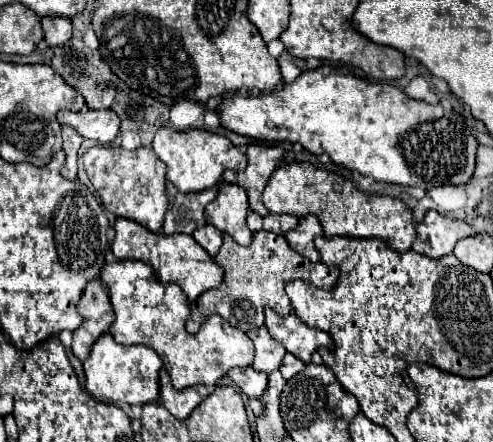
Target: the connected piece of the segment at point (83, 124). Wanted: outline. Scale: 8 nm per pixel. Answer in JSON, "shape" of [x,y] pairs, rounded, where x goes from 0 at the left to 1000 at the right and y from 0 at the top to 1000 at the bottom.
{"shape":[[[122,249],[118,276],[146,285],[162,308],[195,317],[199,326],[227,326],[243,290],[243,267],[227,249]]]}

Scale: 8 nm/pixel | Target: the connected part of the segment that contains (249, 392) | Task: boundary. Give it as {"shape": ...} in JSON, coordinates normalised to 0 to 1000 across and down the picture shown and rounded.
{"shape":[[[475,833],[458,846],[475,873],[483,873],[503,900],[527,900],[540,882],[544,851],[535,842],[519,842],[515,833]]]}

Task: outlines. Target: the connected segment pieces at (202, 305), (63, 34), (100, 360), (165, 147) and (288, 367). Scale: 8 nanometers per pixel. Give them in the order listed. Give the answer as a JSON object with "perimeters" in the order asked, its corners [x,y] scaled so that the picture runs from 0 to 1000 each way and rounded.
{"perimeters":[[[[527,520],[515,529],[515,543],[503,561],[487,561],[462,529],[454,529],[454,552],[446,570],[434,579],[438,597],[458,611],[454,638],[434,652],[414,661],[398,683],[385,688],[385,724],[377,729],[381,751],[402,751],[406,733],[418,724],[426,710],[442,710],[454,724],[462,724],[475,742],[491,751],[507,751],[515,742],[535,738],[535,697],[548,692],[560,701],[564,715],[584,715],[588,710],[588,679],[576,661],[576,647],[592,633],[617,633],[629,638],[641,652],[665,652],[673,656],[686,633],[686,606],[682,602],[657,602],[653,593],[633,597],[629,588],[613,584],[604,570],[596,570],[580,538],[556,525]]],[[[81,41],[89,63],[89,95],[97,104],[126,104],[146,81],[146,54],[138,41]]],[[[211,756],[199,765],[183,805],[170,819],[170,846],[174,846],[170,873],[195,905],[223,905],[231,914],[256,910],[264,919],[272,914],[288,919],[288,914],[320,905],[325,833],[329,833],[329,814],[308,787],[243,783],[223,756]]],[[[320,290],[312,303],[308,339],[337,371],[337,403],[361,425],[361,434],[410,434],[442,416],[454,385],[491,389],[499,380],[499,348],[487,344],[458,308],[434,303],[422,294],[353,294],[353,290]]],[[[580,801],[576,814],[572,814],[572,828],[568,828],[568,846],[572,846],[580,860],[588,860],[596,846],[613,842],[617,828],[621,828],[621,824],[617,824],[613,814],[604,814],[604,810],[592,805],[592,801]]]]}

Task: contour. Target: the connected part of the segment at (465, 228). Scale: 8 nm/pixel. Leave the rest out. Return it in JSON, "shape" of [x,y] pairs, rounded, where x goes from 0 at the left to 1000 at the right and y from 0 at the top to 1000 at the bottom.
{"shape":[[[868,475],[860,498],[844,511],[844,525],[848,534],[836,566],[872,584],[897,584],[921,566],[929,543],[957,534],[961,516],[941,498],[905,493],[884,475]]]}

